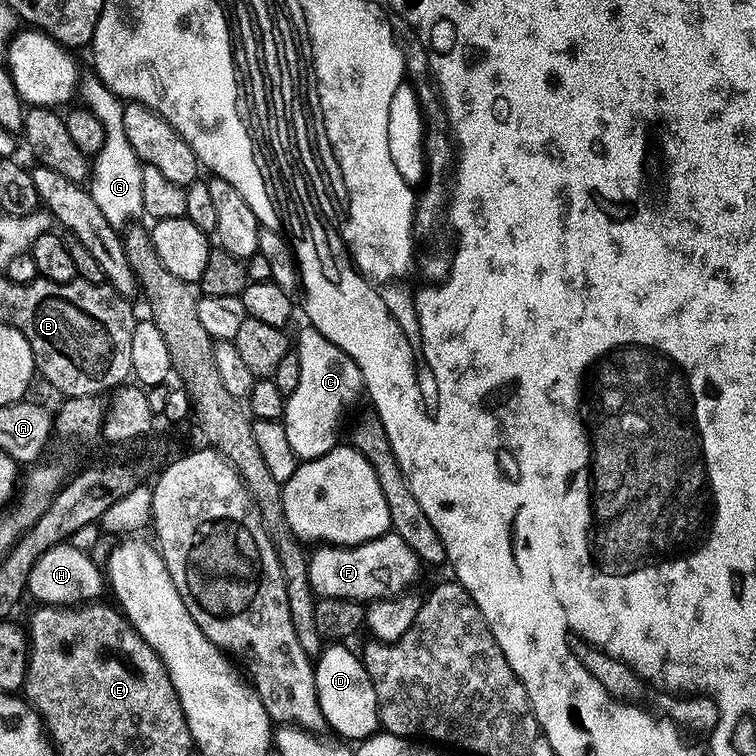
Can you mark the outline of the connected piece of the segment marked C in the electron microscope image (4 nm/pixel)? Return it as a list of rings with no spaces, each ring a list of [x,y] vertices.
[[[304,326],[300,337],[295,337],[294,351],[298,354],[298,362],[302,362],[304,376],[298,382],[298,390],[294,390],[286,398],[282,423],[286,430],[286,442],[290,442],[290,450],[294,450],[297,461],[313,460],[337,447],[336,435],[340,432],[340,423],[348,412],[348,407],[364,392],[364,379],[358,366],[330,338],[323,336],[318,329]]]

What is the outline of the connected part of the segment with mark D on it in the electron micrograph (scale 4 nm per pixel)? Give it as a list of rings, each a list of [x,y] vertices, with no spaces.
[[[340,642],[329,643],[317,657],[315,686],[319,706],[325,716],[327,727],[334,730],[341,739],[361,742],[379,731],[379,708],[377,694],[365,670],[363,659]]]

